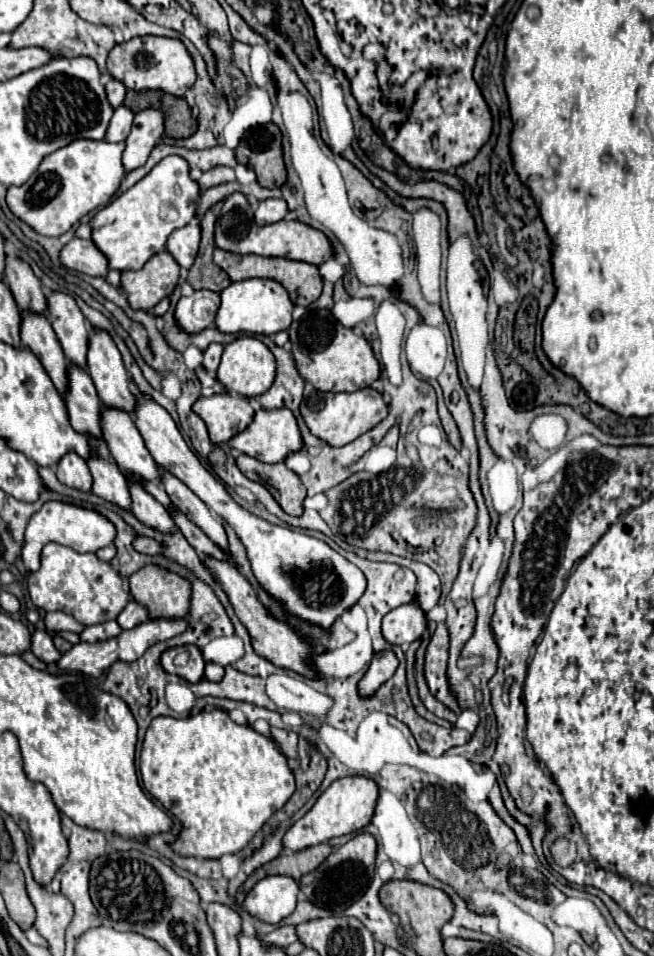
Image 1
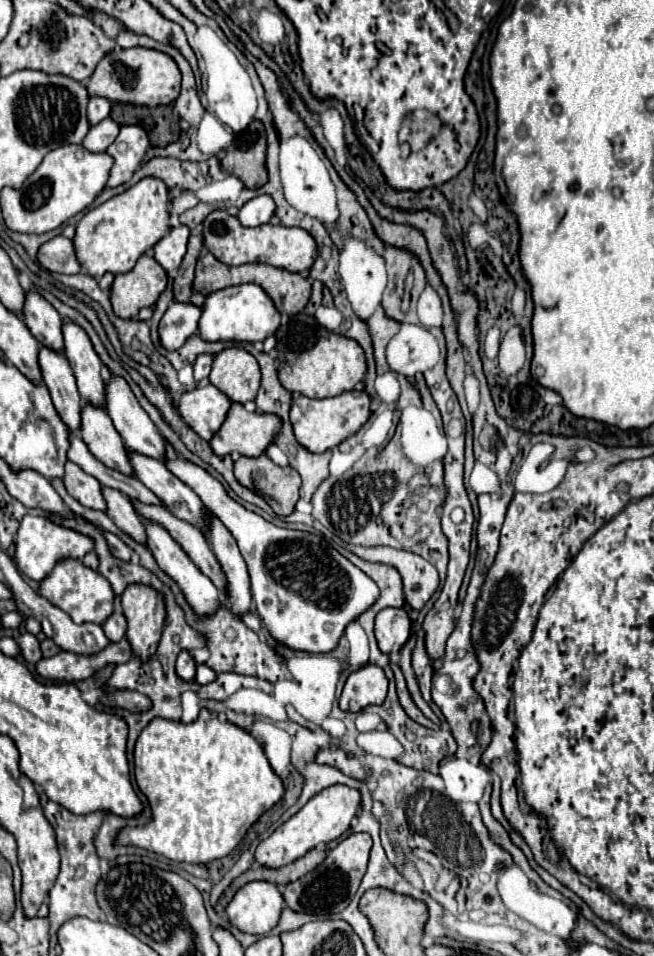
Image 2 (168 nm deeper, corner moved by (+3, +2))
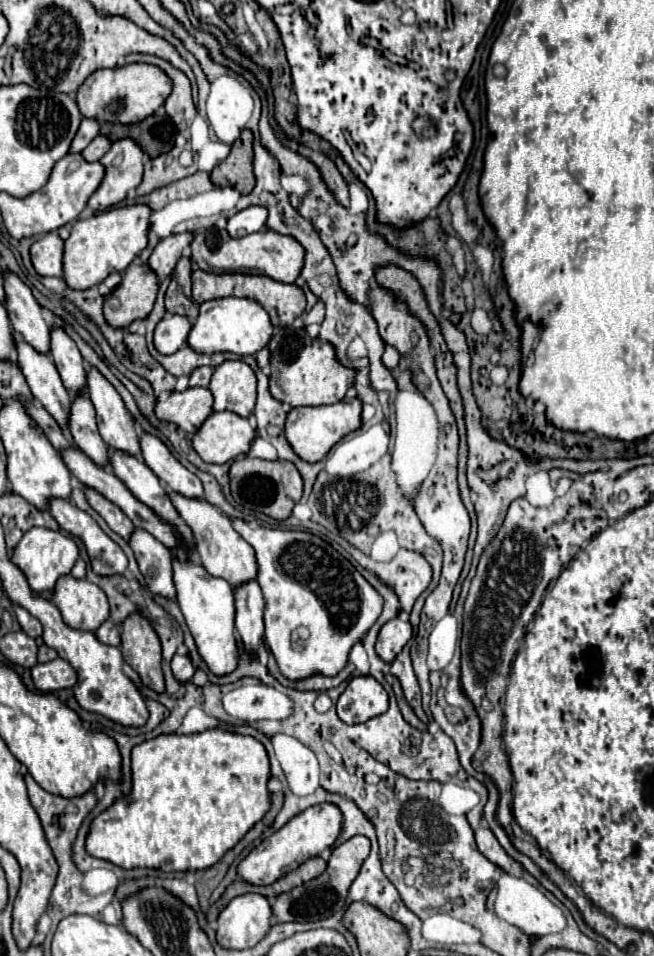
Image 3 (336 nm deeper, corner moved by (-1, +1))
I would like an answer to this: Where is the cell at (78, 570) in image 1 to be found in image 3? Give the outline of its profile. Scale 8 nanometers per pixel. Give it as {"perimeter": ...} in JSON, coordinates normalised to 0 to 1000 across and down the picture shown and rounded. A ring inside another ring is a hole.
{"perimeter":[[[93,603],[84,611],[81,632],[90,636],[99,653],[115,659],[145,661],[167,646],[167,630],[161,619],[112,603]]]}

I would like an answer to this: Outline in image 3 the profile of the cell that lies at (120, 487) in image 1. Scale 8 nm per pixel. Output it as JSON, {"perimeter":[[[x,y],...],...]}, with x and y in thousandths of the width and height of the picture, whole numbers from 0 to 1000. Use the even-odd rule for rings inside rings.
{"perimeter":[[[206,554],[197,571],[206,577],[213,596],[225,609],[231,621],[268,628],[268,611],[265,611],[265,584],[261,575],[249,571],[240,563],[225,559],[222,554]]]}

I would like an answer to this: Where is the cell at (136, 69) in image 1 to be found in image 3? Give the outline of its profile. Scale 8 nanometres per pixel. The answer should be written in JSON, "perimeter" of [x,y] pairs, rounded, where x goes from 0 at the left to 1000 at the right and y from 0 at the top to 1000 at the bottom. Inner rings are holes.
{"perimeter":[[[194,67],[188,71],[164,71],[139,77],[127,86],[127,90],[121,90],[115,107],[127,123],[151,128],[206,130],[231,121],[240,113],[246,113],[258,98],[261,98],[261,84],[243,71],[228,67]]]}

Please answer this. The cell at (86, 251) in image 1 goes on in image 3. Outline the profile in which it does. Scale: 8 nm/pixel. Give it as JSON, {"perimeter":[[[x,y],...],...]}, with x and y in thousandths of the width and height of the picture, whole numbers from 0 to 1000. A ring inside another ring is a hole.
{"perimeter":[[[75,243],[47,255],[47,274],[60,289],[96,287],[96,251],[87,243]]]}

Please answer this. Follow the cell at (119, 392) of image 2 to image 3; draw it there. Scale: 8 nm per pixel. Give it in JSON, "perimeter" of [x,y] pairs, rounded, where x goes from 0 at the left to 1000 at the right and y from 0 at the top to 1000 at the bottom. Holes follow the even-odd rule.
{"perimeter":[[[219,452],[213,462],[216,462],[216,477],[219,477],[222,485],[243,498],[243,502],[252,508],[258,508],[265,515],[271,515],[271,517],[277,517],[283,521],[298,521],[298,523],[310,521],[307,502],[298,496],[292,496],[255,471],[255,467],[243,458]]]}

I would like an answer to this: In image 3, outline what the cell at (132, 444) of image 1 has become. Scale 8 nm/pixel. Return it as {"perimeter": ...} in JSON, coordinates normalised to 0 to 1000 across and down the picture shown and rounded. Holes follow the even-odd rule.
{"perimeter":[[[261,515],[261,523],[265,523],[271,536],[277,538],[277,542],[295,554],[304,586],[323,603],[347,607],[356,615],[372,613],[384,607],[393,607],[390,575],[384,575],[384,571],[359,556],[359,552],[353,550],[353,544],[344,538],[338,538],[317,523],[292,523],[292,521],[280,521],[277,517],[268,517],[268,515]]]}

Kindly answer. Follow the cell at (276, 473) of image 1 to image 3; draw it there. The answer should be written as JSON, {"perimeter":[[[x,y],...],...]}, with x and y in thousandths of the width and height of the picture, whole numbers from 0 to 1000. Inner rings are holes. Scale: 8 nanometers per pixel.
{"perimeter":[[[365,477],[350,490],[350,506],[353,506],[353,519],[359,527],[387,536],[399,536],[417,544],[436,544],[463,517],[460,496],[439,481],[411,483],[399,479]]]}

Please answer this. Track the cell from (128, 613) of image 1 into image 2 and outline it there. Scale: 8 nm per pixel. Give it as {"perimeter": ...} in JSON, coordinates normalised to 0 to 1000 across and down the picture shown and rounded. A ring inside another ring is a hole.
{"perimeter":[[[173,641],[161,652],[157,652],[157,660],[164,664],[167,671],[182,671],[191,666],[194,660],[194,647],[188,645],[188,641]]]}

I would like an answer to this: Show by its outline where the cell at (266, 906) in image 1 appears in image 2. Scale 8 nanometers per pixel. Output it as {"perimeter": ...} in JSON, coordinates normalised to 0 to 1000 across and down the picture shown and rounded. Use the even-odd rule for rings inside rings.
{"perimeter":[[[384,922],[359,934],[344,953],[350,963],[369,974],[408,978],[427,965],[433,949],[433,934],[420,924]]]}

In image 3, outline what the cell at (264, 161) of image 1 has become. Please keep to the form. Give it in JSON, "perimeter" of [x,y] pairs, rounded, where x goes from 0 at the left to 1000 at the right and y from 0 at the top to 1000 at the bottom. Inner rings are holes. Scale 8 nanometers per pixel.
{"perimeter":[[[372,136],[372,140],[356,149],[353,161],[326,176],[323,180],[323,190],[335,197],[353,195],[372,205],[381,203],[390,195],[390,184],[387,184],[387,157],[384,157],[387,140],[381,136]]]}

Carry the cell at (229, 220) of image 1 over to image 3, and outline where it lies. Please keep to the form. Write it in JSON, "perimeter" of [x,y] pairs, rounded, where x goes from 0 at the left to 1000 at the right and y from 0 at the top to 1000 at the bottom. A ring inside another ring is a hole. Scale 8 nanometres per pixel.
{"perimeter":[[[320,238],[320,241],[301,243],[292,253],[292,274],[301,276],[301,280],[313,285],[329,285],[329,287],[387,282],[378,287],[396,287],[396,289],[417,291],[424,295],[448,297],[463,280],[463,270],[466,270],[466,262],[454,251],[448,251],[445,247],[424,245],[417,241],[390,243],[375,249],[353,249],[347,241]]]}

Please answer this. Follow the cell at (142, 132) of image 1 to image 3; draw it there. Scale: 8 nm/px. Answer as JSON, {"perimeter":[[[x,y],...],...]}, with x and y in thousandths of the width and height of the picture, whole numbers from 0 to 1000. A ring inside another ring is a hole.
{"perimeter":[[[188,144],[188,146],[176,149],[176,151],[170,153],[170,157],[151,167],[151,169],[157,172],[157,176],[161,176],[161,184],[157,184],[157,188],[154,188],[154,195],[151,195],[151,197],[145,199],[145,203],[136,207],[133,215],[145,222],[145,220],[161,220],[161,218],[176,215],[176,213],[182,213],[185,209],[191,209],[194,203],[197,203],[197,199],[209,197],[213,190],[219,188],[219,163],[222,163],[219,157],[216,157],[200,144]]]}

